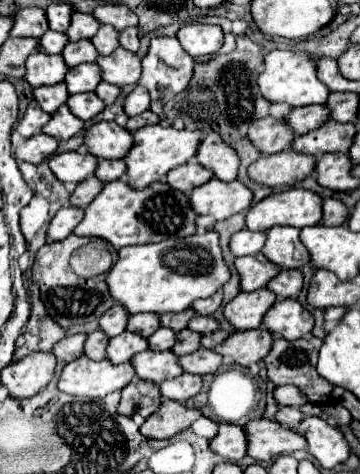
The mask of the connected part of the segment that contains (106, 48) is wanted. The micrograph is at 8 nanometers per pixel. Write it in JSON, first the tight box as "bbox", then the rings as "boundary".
{"bbox":[91,24,119,54],"boundary":[[[107,24],[107,26],[99,26],[99,32],[91,38],[91,42],[99,54],[109,54],[119,46],[117,38],[119,38],[119,32]]]}

